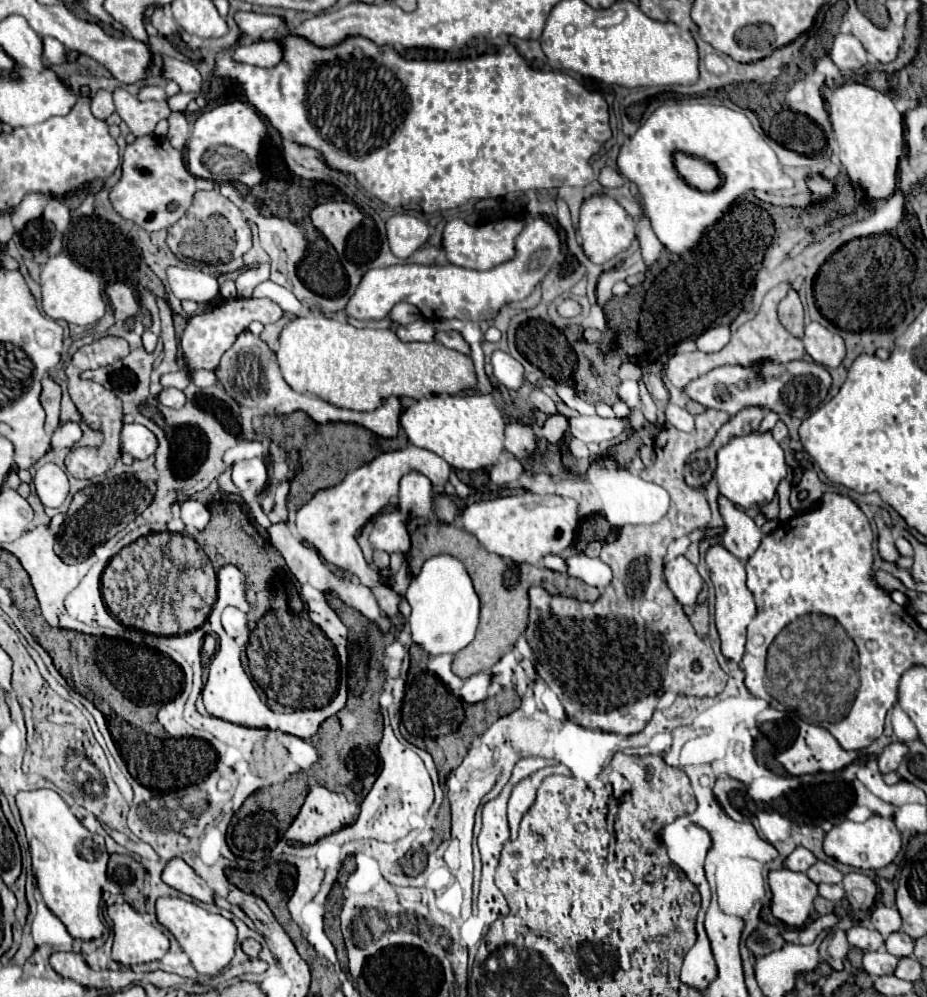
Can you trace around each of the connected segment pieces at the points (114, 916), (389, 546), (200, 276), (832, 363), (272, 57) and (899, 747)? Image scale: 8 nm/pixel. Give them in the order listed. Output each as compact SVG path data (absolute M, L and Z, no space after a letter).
M115 903L107 908L112 922L112 958L123 965L137 965L161 959L169 949L169 939L147 923L129 903Z
M387 511L377 515L371 531L371 545L377 551L385 553L407 553L409 551L409 533L405 527L405 515L401 511Z
M169 267L167 279L171 293L177 299L189 299L195 303L209 303L219 295L219 283L213 275L207 275L199 269L181 269L181 267Z
M815 321L805 327L803 345L805 351L811 355L811 359L827 369L839 367L839 363L845 357L845 343L839 337L839 330L831 333L829 329L825 329Z
M279 37L253 41L233 49L233 61L257 65L257 67L275 67L281 59L283 59L283 49Z
M891 743L883 749L883 753L879 755L879 771L881 773L889 773L895 771L901 763L901 759L907 753L907 745L905 743Z

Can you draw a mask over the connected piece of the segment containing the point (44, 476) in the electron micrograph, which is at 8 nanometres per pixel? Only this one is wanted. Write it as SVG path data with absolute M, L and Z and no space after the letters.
M45 463L39 467L33 483L43 507L61 507L69 493L69 479L65 471L55 463Z

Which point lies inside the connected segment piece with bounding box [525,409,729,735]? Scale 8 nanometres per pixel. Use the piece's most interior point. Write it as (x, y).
(605, 660)

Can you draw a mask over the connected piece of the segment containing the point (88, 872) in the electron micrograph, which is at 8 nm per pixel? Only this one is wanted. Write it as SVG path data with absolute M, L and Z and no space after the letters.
M51 789L19 791L17 807L27 831L33 873L47 907L65 923L69 935L77 939L97 939L106 931L99 917L102 898L101 876L106 876L109 853L101 835L89 833L69 811L69 805Z

